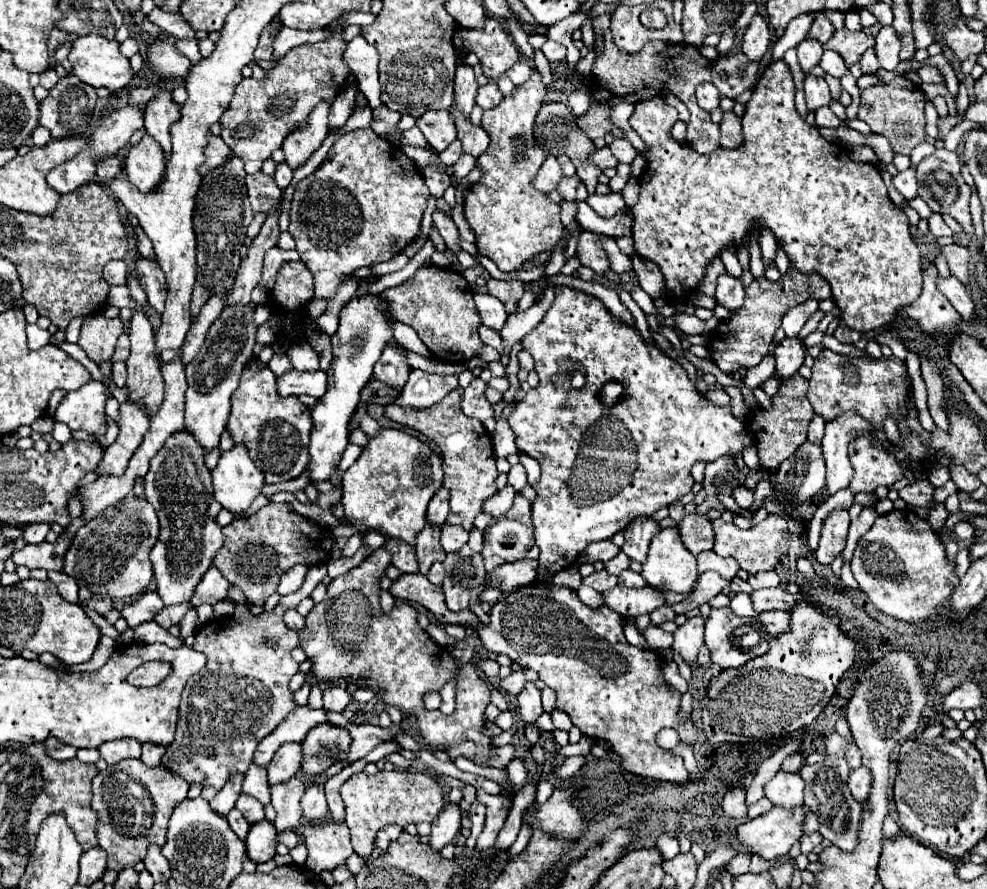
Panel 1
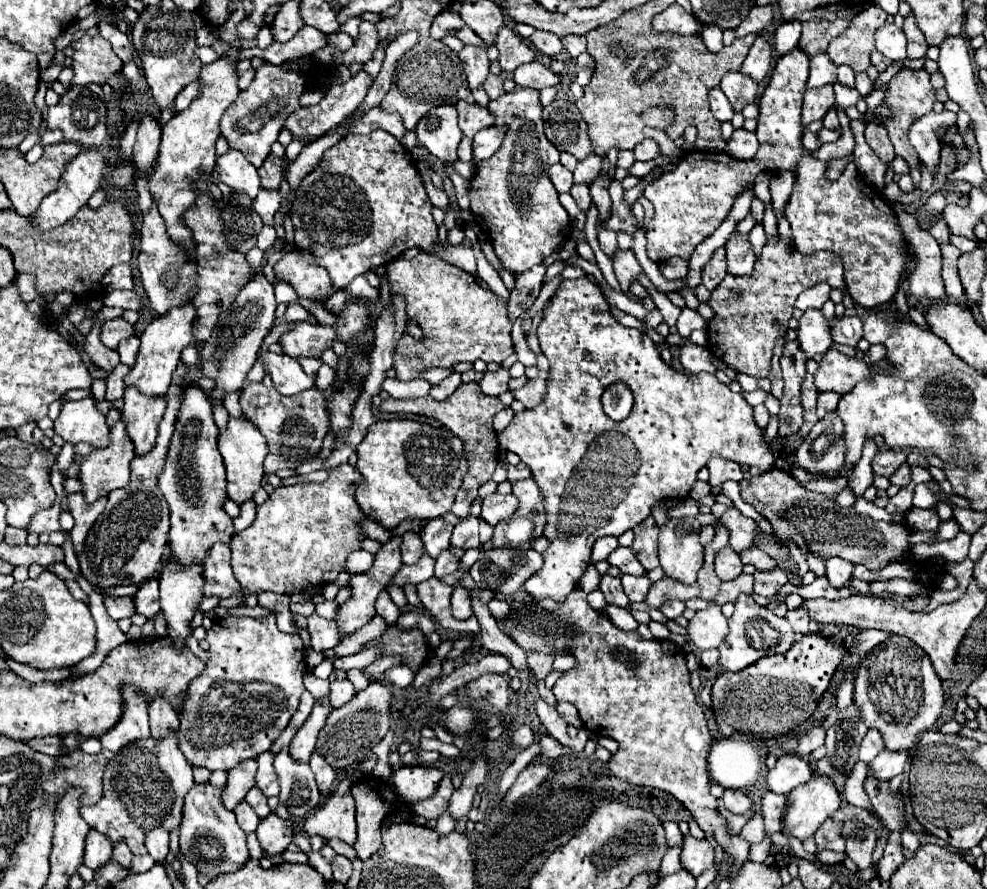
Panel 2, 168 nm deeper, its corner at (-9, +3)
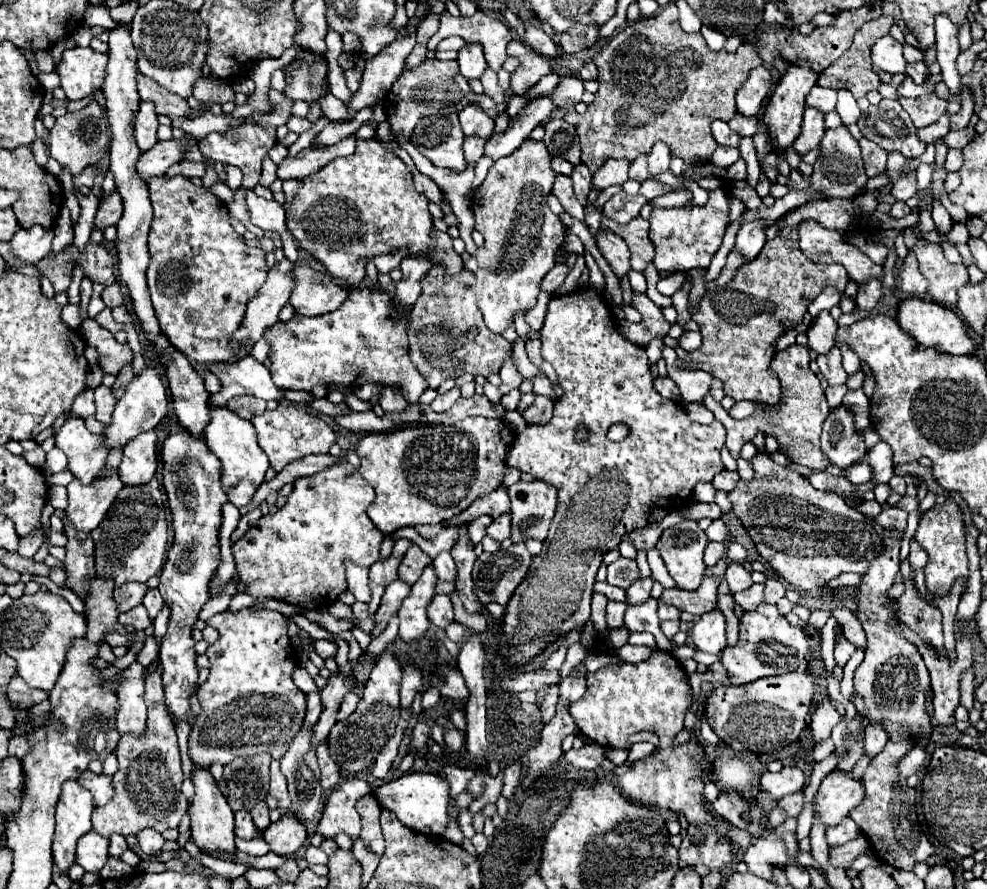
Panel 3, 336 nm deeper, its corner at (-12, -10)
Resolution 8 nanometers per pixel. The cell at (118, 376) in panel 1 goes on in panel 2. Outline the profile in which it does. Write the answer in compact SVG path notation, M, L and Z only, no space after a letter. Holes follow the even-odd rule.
M119 363L109 375L107 375L107 393L105 393L105 399L107 401L115 401L119 397L123 397L123 391L125 391L125 375L129 373L131 369L123 363Z

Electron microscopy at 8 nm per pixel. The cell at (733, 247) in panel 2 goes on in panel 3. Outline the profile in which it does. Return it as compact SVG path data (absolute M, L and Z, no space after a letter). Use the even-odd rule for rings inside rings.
M760 220L740 224L740 230L736 234L736 248L744 254L746 262L752 262L760 254L764 244L766 244L766 228Z

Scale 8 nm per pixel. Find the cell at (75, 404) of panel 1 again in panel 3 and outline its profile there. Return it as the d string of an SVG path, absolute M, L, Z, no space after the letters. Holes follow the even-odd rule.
M70 418L54 438L56 446L68 456L68 470L82 484L90 484L106 464L104 438L88 432L82 418Z

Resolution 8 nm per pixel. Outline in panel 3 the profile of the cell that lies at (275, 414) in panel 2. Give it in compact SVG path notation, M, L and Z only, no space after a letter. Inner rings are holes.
M278 404L276 410L266 410L264 414L254 416L250 422L258 432L258 444L266 452L274 470L282 470L288 462L308 454L328 454L330 446L336 442L334 430L322 418L308 414L302 408L294 408L292 404Z

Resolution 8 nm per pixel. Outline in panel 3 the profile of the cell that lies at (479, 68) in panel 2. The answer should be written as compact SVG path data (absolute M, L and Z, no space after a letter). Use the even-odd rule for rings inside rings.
M466 44L466 46L462 46L460 52L458 52L458 64L460 64L460 74L466 80L480 78L482 72L488 68L480 44Z

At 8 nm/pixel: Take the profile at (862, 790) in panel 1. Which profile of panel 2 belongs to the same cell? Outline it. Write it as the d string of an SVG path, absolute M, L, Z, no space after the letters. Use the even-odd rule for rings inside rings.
M885 749L869 765L871 765L871 771L877 779L889 781L889 779L893 779L895 775L899 775L903 771L905 759L907 759L905 751L903 753L887 753L887 749Z

